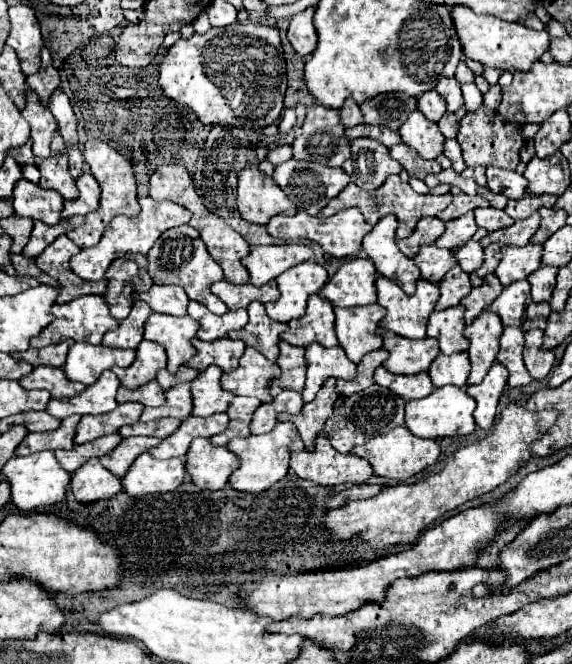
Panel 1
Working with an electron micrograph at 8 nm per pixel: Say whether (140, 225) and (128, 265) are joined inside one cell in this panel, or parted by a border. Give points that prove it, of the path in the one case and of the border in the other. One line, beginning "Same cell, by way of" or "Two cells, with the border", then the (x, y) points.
Two cells, with the border (104, 279), (104, 275), (106, 274), (107, 268), (109, 268), (111, 262), (114, 262), (116, 259), (122, 258), (123, 256), (135, 254), (146, 255)

